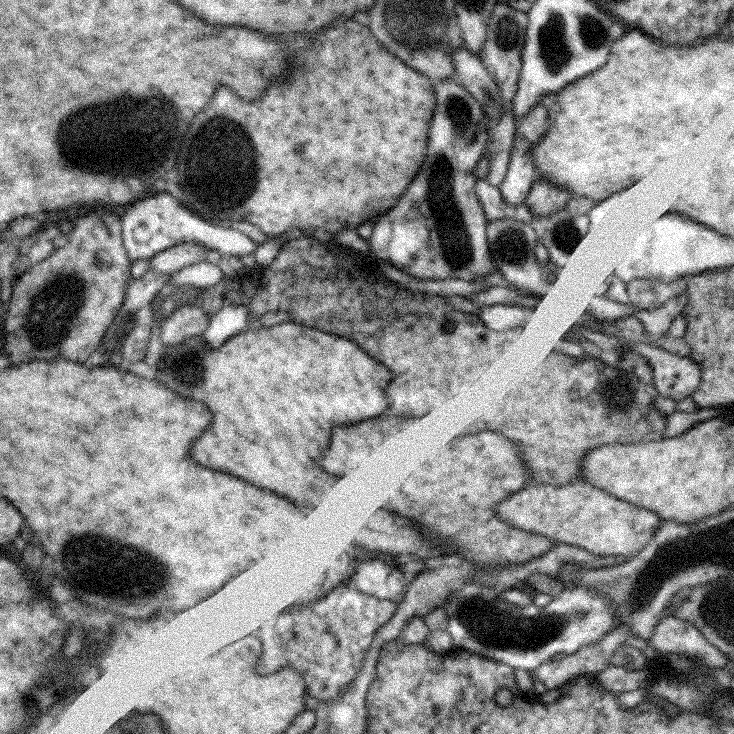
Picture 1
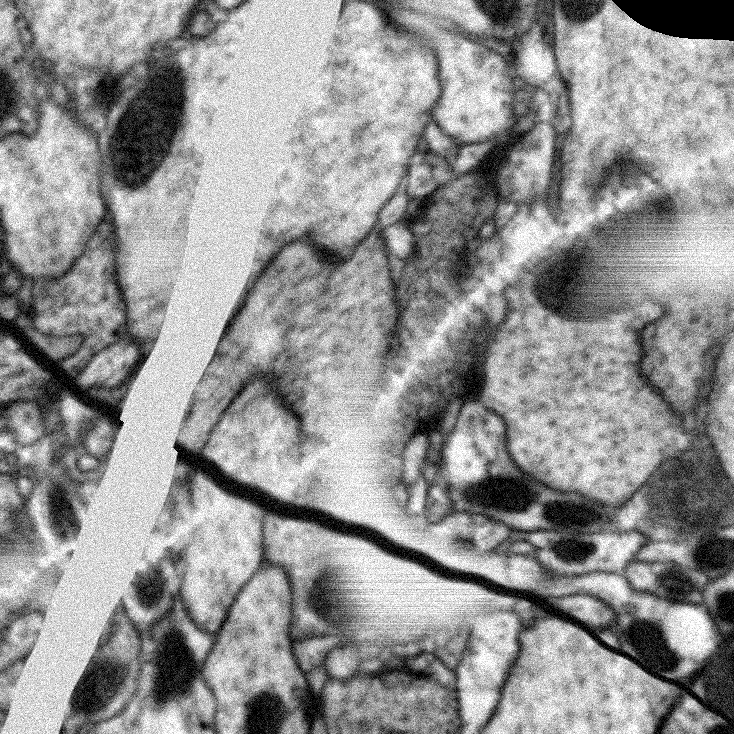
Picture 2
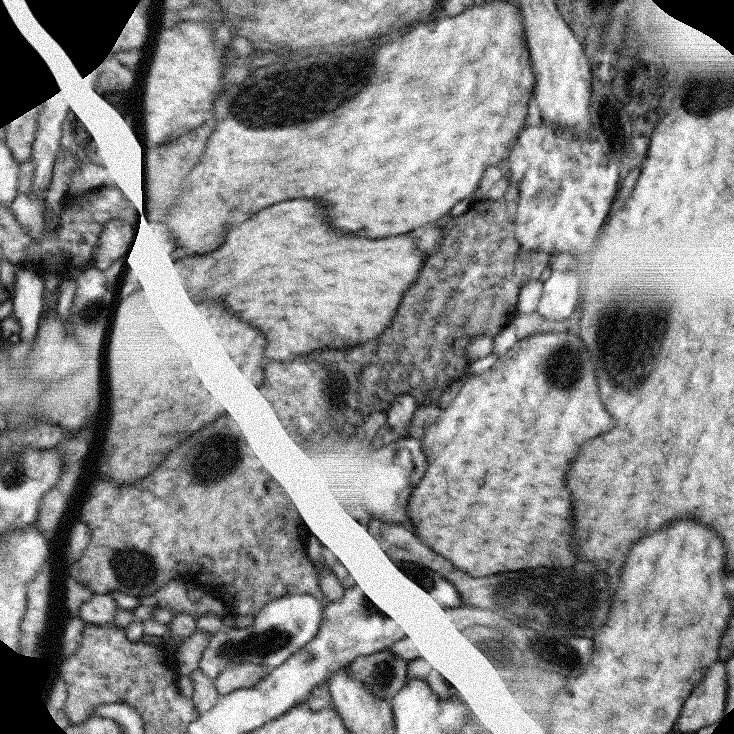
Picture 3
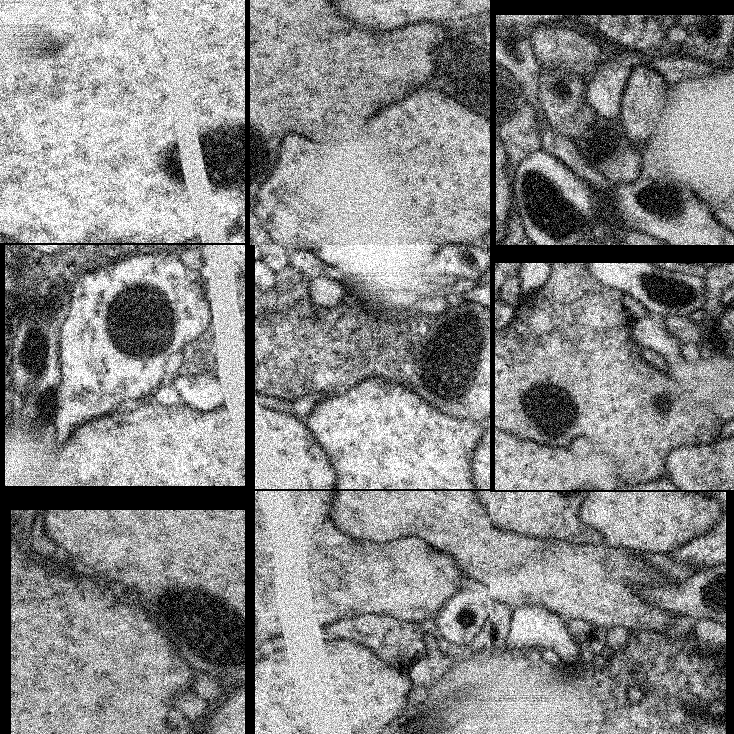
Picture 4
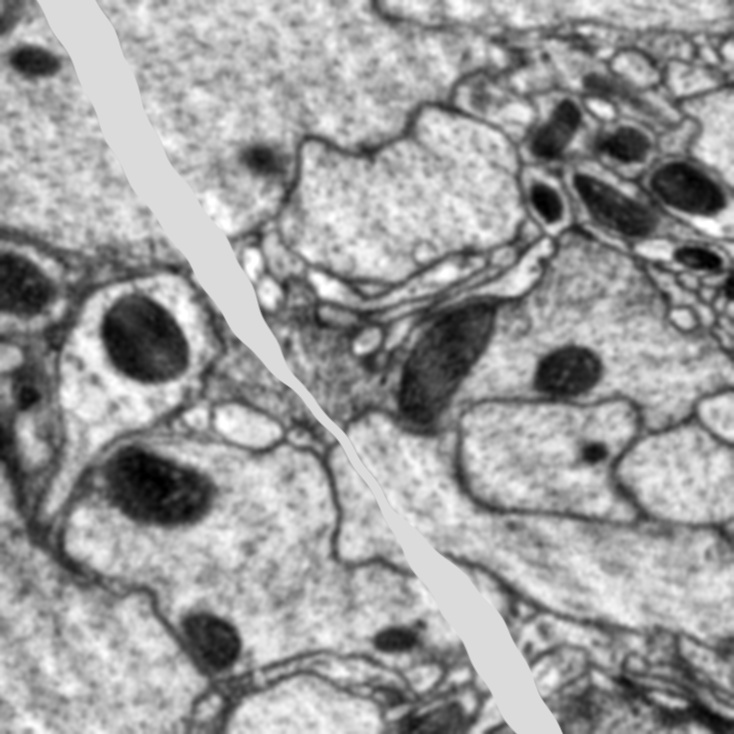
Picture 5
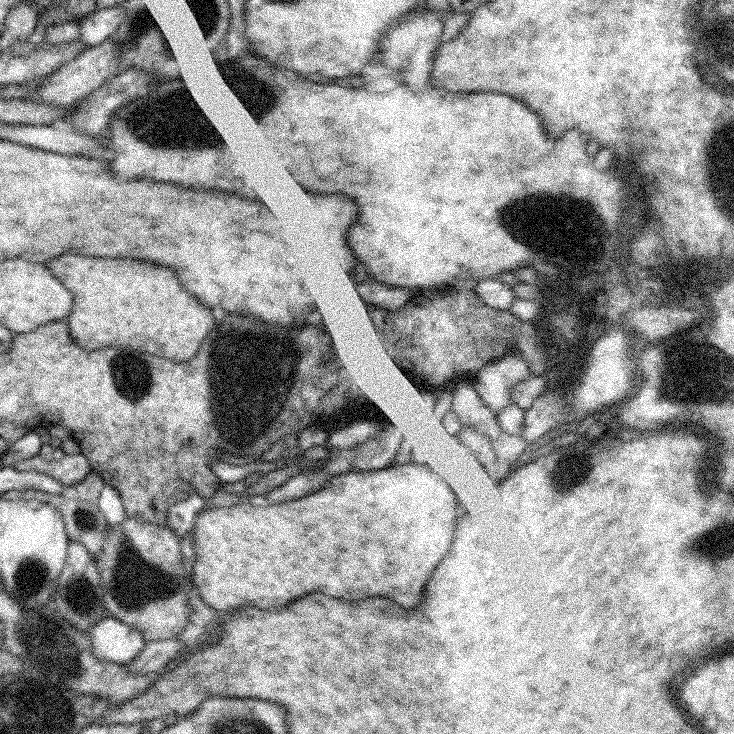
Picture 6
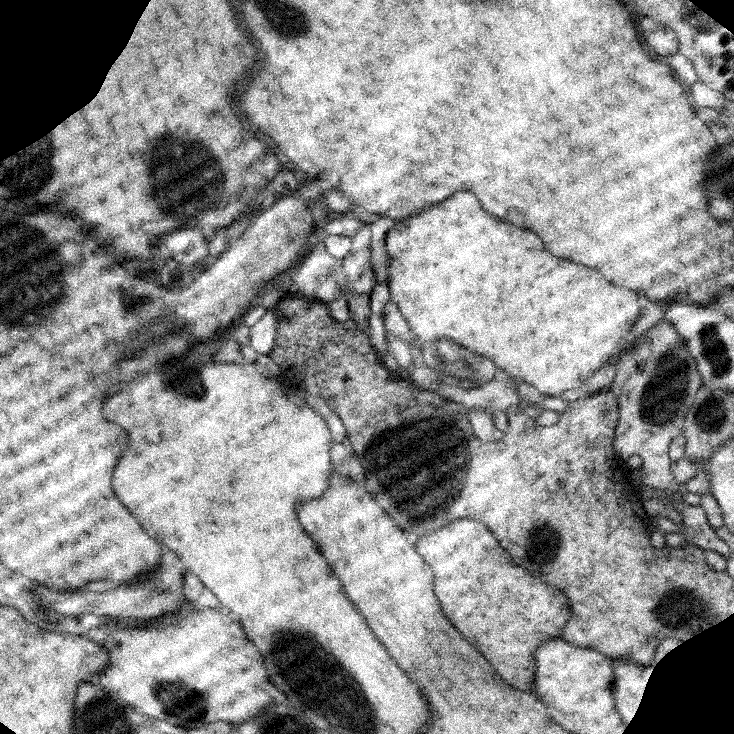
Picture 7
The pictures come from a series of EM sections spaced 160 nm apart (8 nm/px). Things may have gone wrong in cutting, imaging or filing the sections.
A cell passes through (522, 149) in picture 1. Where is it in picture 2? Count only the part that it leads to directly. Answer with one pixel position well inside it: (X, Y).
(669, 642)

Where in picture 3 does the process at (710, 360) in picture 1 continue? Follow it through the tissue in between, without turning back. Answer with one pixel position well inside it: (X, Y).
(112, 667)

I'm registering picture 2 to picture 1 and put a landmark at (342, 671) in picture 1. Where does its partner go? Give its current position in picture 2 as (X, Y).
(61, 296)

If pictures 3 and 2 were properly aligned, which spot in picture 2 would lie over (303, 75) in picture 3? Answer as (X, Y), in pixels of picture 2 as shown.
(128, 135)

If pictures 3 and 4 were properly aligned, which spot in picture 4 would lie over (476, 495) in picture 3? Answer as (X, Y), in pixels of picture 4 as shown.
(411, 180)

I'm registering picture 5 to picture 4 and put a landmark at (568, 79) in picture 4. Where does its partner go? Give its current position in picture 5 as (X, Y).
(546, 76)

